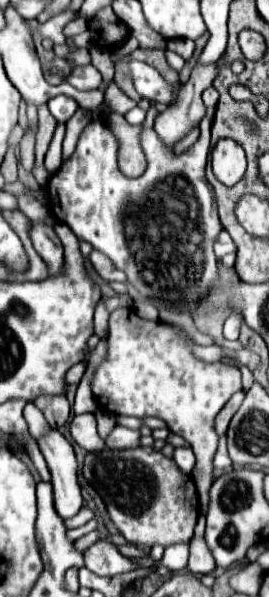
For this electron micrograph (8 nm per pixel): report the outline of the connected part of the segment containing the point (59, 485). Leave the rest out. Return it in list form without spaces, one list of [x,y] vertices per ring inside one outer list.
[[[50,430],[46,436],[42,436],[38,446],[52,474],[54,508],[62,520],[68,520],[82,508],[76,454],[70,442],[58,430]]]

